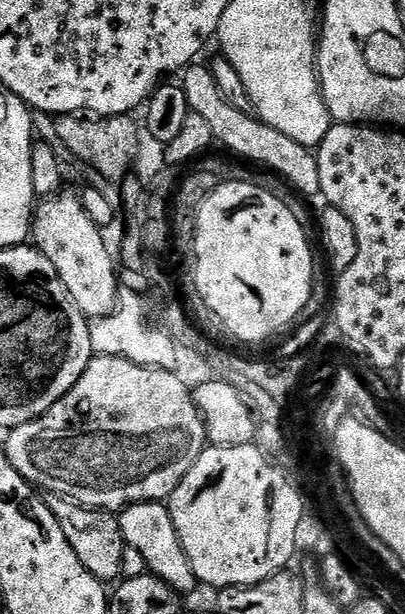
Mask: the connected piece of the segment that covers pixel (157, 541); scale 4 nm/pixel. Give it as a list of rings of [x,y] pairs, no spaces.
[[[165,502],[131,503],[118,515],[118,524],[122,530],[122,542],[128,547],[138,547],[140,553],[144,553],[146,570],[149,574],[155,575],[157,579],[163,579],[172,590],[179,593],[185,593],[196,587],[194,570],[180,545],[176,525]]]

